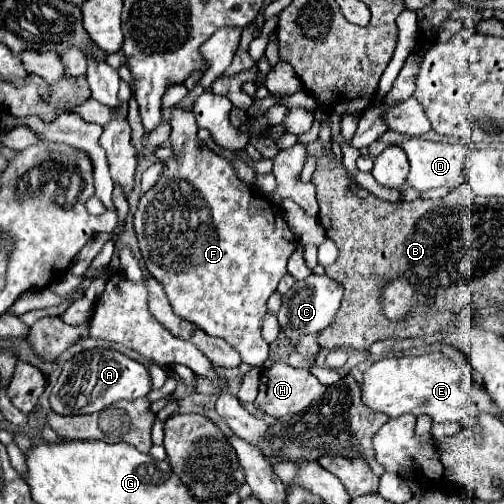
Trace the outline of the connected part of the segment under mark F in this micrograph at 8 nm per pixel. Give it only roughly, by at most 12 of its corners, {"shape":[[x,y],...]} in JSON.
{"shape":[[174,109],[134,227],[178,317],[262,367],[296,237]]}

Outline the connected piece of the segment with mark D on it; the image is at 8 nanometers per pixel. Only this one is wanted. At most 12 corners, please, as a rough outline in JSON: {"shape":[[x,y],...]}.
{"shape":[[400,143],[416,191],[464,183],[462,143]]}

